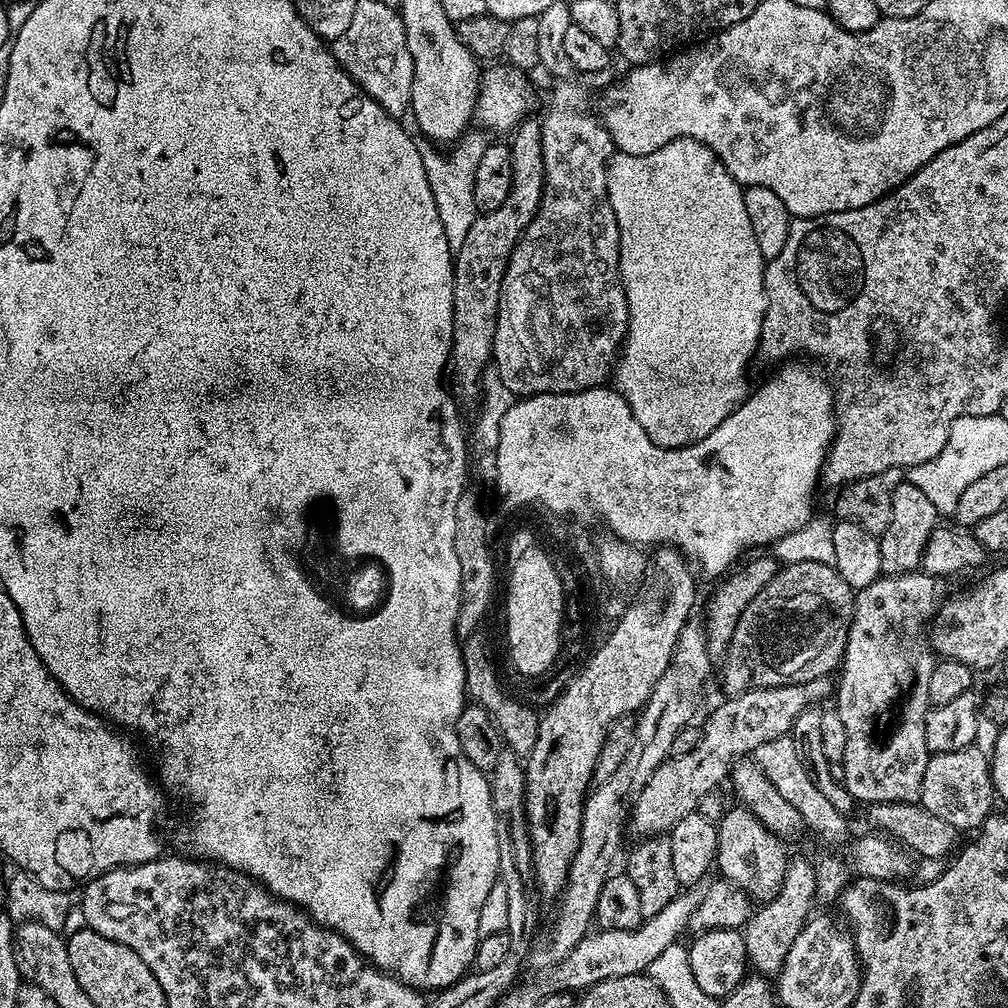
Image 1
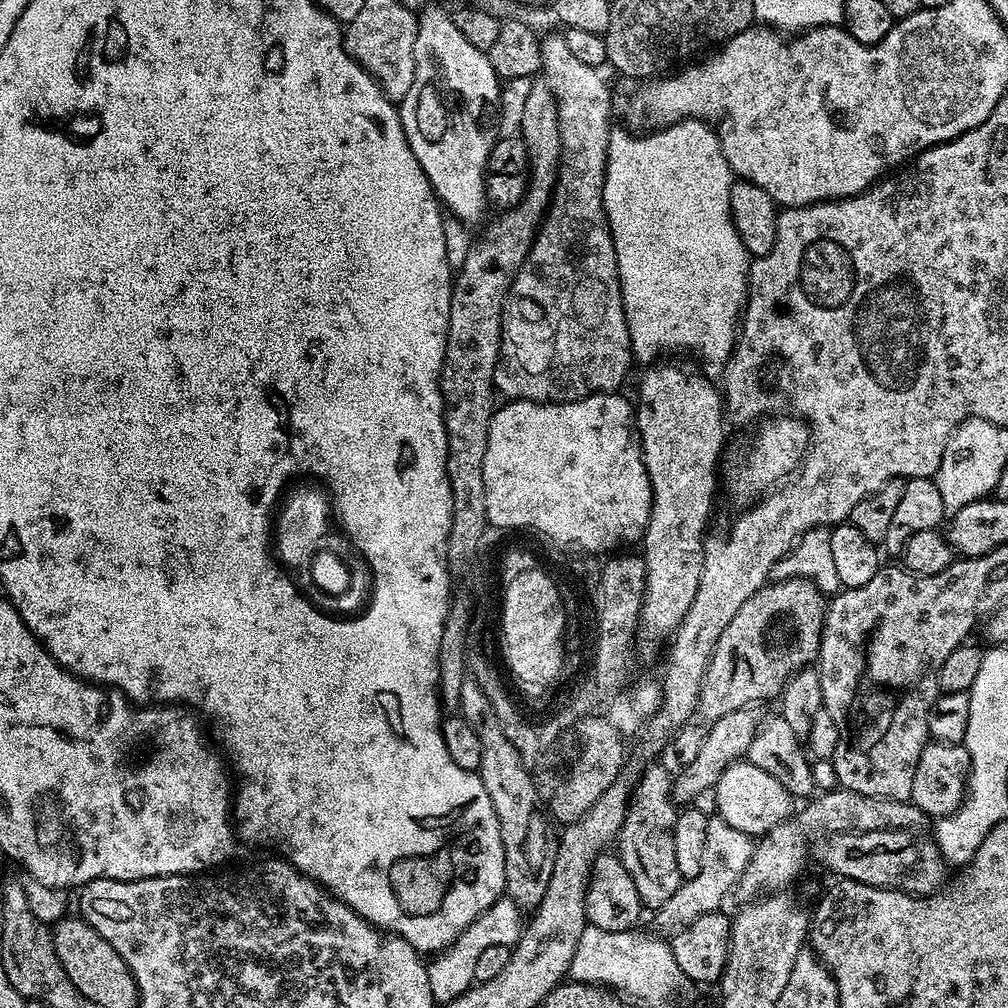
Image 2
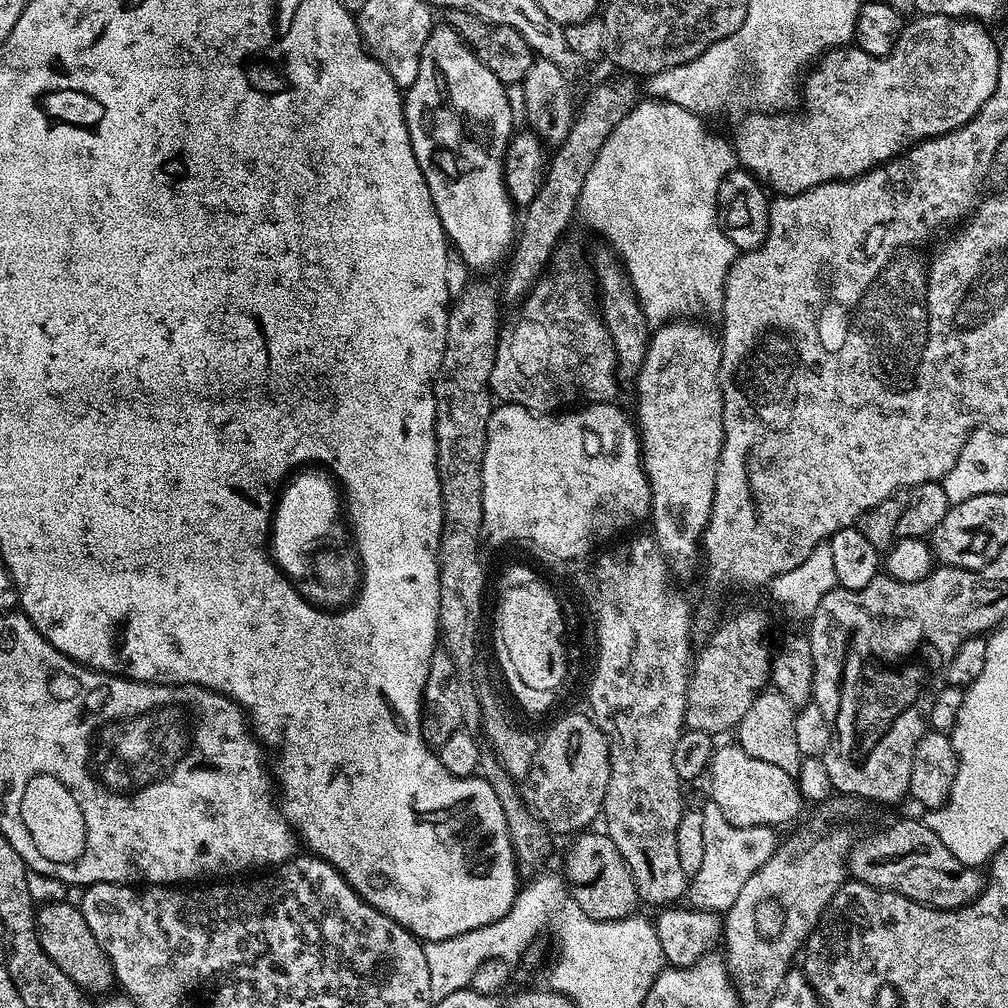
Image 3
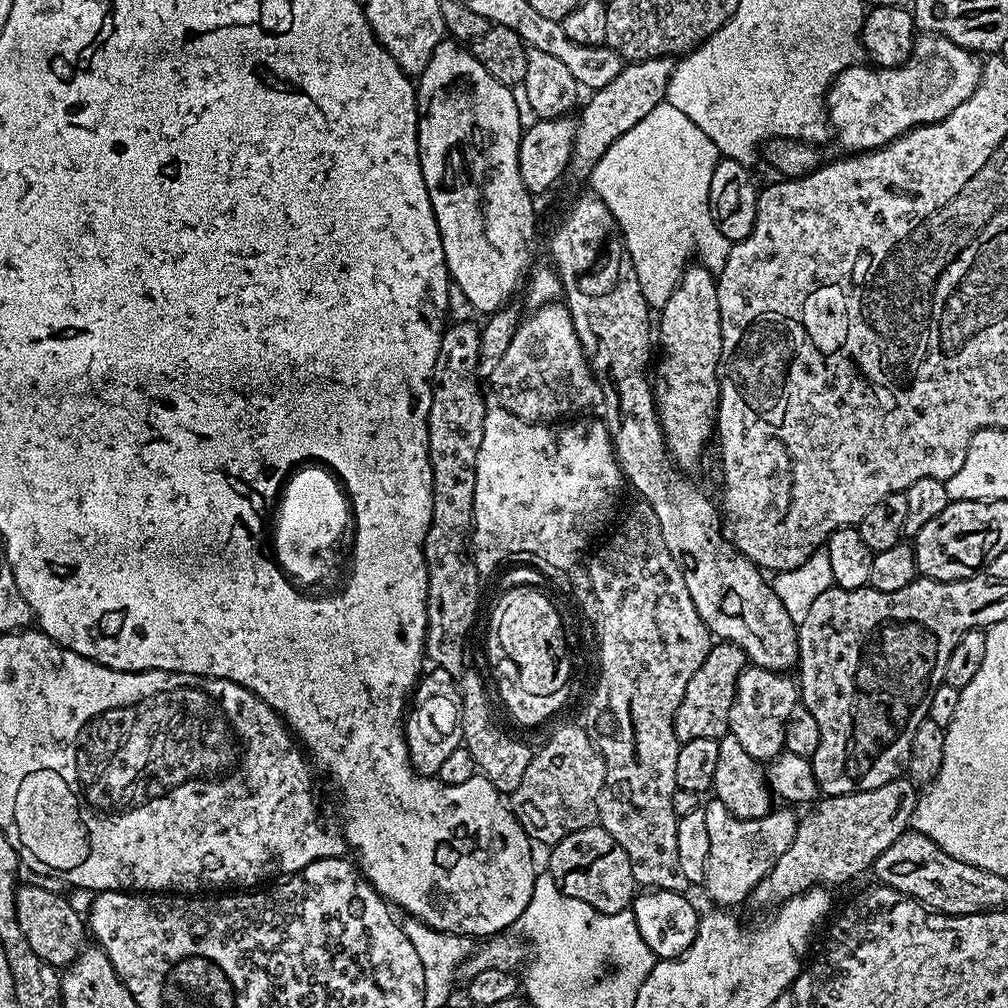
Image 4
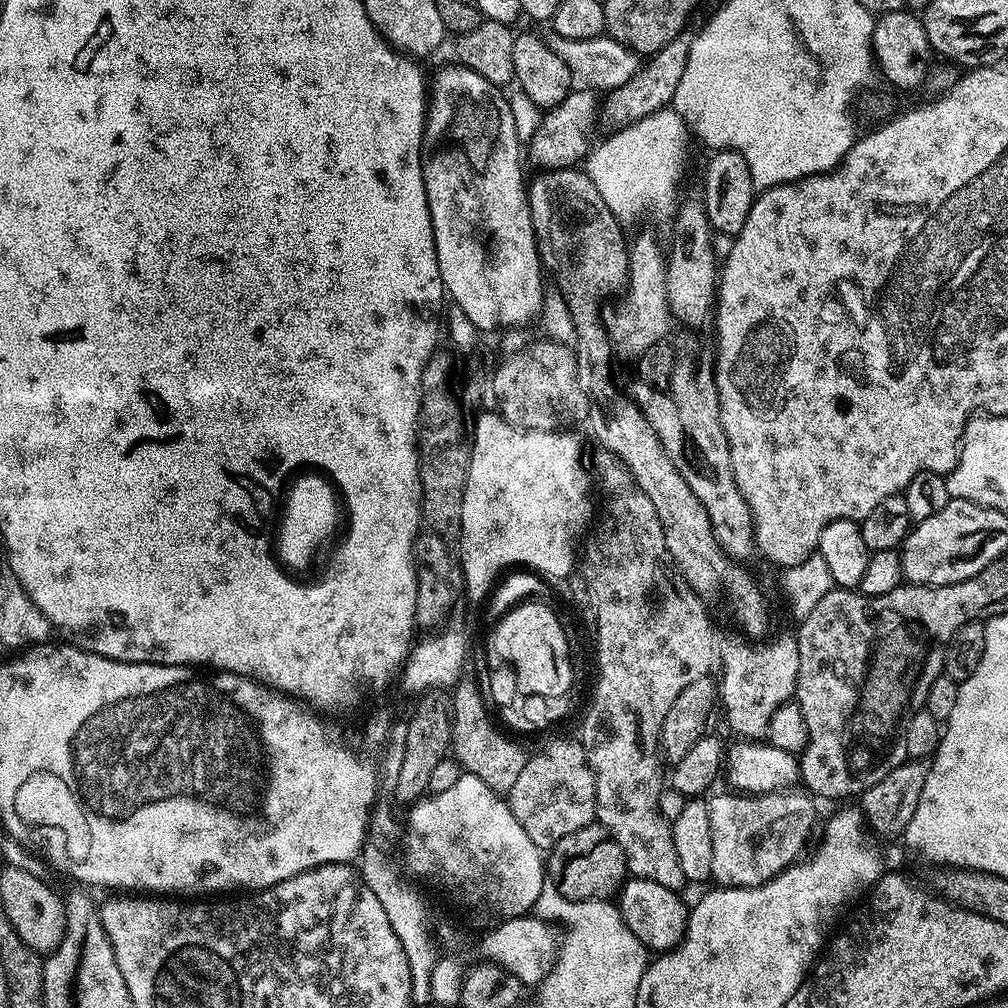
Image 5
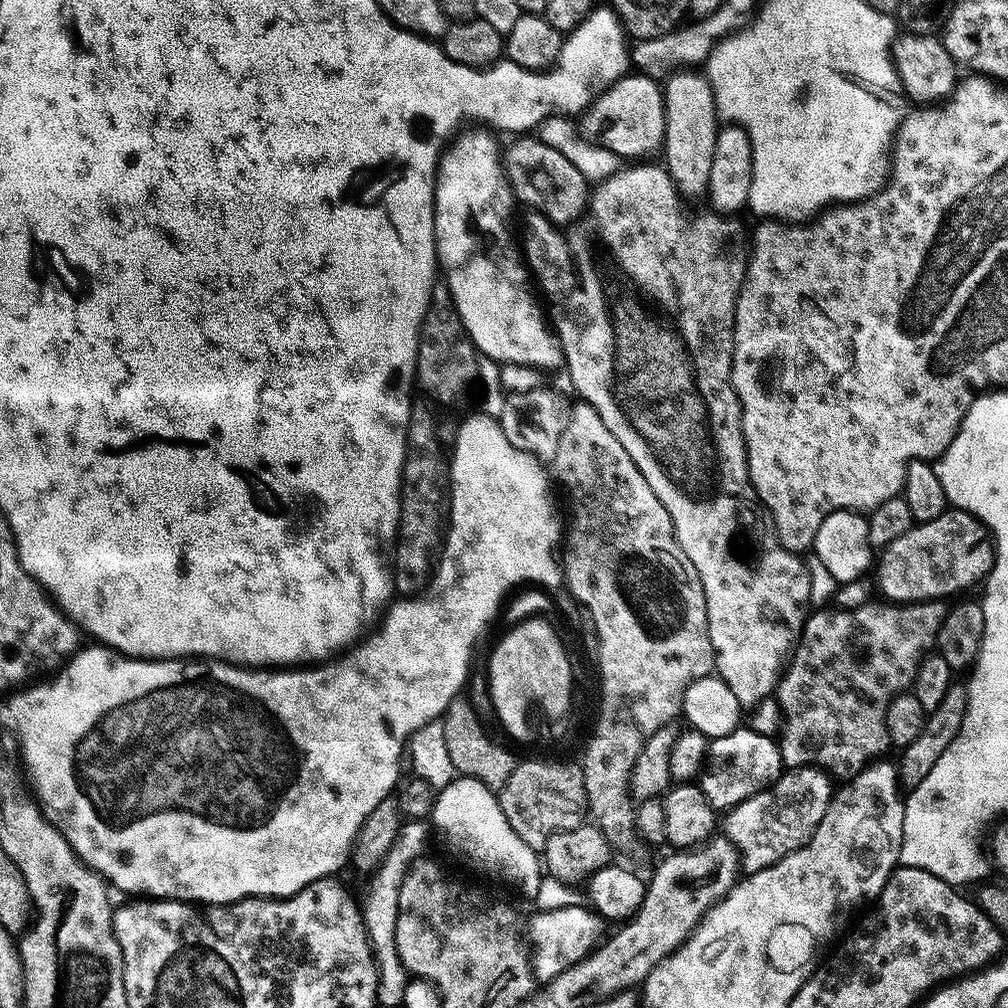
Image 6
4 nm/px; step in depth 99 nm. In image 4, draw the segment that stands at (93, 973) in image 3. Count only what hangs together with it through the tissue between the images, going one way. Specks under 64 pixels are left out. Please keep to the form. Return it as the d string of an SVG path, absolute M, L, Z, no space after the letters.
M29 882L16 890L18 924L22 926L22 934L26 934L26 942L30 942L30 950L34 950L38 958L42 958L57 970L63 970L73 964L86 947L85 917L76 913L75 906L66 897L67 895L44 890Z

